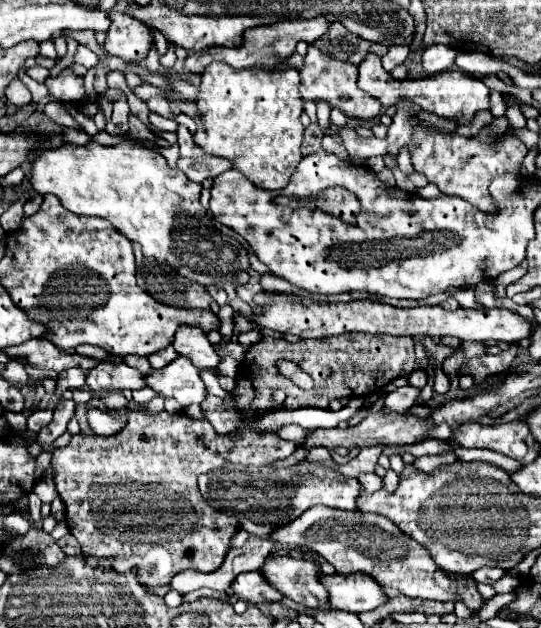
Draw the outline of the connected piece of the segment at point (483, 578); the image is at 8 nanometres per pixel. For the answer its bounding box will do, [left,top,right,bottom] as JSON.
[475,567,505,584]

